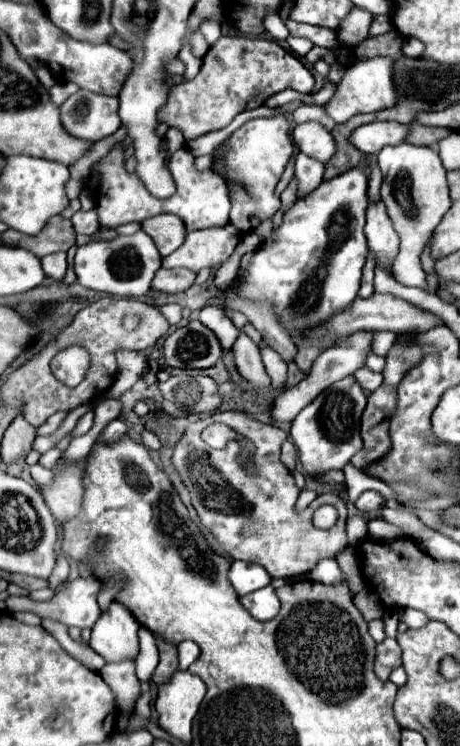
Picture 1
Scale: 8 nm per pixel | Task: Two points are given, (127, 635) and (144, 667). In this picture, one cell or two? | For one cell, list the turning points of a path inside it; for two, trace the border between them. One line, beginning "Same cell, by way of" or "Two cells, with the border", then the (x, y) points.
Two cells, with the border (135, 660), (140, 655), (140, 641), (138, 638), (140, 626)

